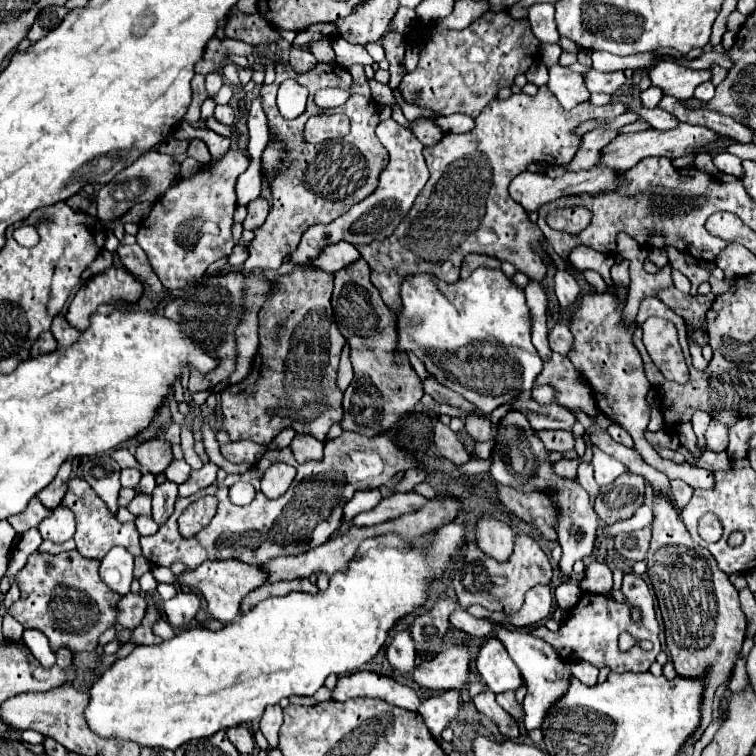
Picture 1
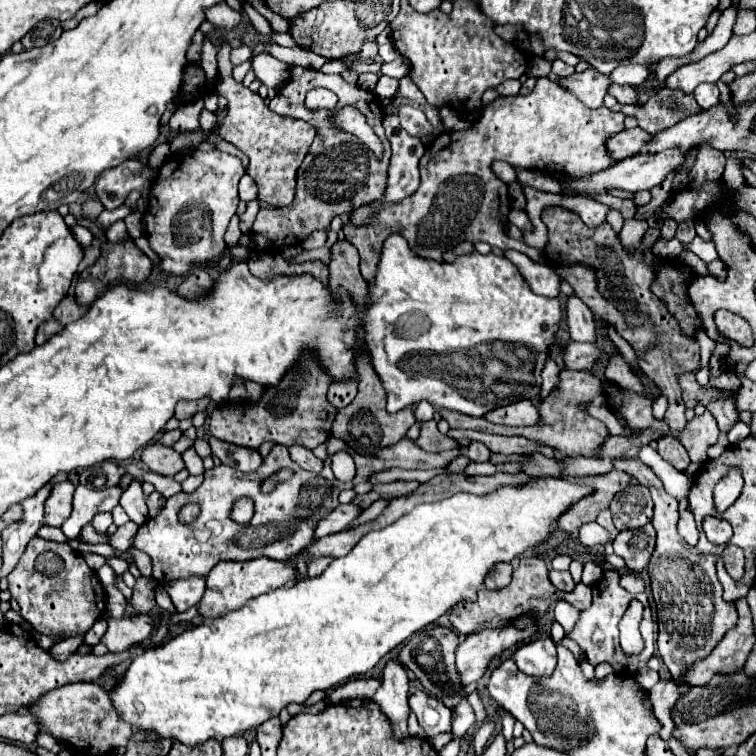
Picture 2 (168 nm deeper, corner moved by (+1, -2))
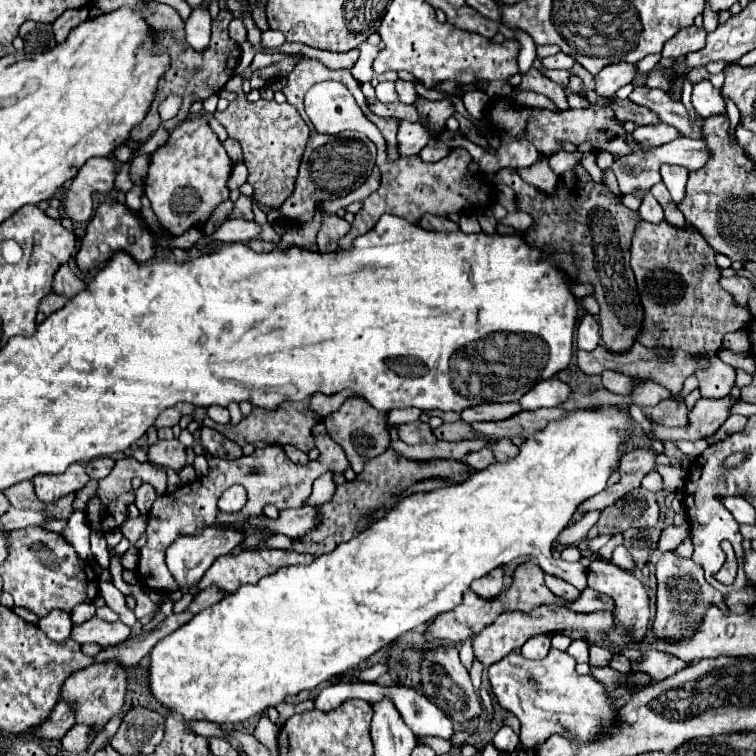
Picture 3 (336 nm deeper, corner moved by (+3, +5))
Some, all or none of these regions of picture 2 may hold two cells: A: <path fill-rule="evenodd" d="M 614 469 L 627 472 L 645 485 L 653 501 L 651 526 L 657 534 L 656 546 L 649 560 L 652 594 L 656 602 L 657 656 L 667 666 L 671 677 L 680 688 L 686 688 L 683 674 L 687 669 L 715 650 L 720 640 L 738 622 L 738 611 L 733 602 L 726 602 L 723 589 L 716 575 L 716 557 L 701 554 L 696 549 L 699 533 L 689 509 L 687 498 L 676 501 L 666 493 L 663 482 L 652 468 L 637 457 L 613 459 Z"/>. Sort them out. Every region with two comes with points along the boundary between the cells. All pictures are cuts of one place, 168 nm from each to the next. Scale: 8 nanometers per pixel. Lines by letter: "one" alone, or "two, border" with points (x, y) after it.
A: two, border (679, 501), (677, 530), (695, 547)

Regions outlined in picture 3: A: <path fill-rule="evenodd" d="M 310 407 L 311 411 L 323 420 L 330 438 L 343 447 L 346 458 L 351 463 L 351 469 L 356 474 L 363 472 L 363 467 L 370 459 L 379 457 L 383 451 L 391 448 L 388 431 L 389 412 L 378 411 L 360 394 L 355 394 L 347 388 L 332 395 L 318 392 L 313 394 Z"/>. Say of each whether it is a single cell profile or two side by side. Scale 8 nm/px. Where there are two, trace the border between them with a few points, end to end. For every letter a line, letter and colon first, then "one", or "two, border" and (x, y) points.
A: two, border (355, 395), (351, 395), (334, 412), (330, 412), (322, 419)

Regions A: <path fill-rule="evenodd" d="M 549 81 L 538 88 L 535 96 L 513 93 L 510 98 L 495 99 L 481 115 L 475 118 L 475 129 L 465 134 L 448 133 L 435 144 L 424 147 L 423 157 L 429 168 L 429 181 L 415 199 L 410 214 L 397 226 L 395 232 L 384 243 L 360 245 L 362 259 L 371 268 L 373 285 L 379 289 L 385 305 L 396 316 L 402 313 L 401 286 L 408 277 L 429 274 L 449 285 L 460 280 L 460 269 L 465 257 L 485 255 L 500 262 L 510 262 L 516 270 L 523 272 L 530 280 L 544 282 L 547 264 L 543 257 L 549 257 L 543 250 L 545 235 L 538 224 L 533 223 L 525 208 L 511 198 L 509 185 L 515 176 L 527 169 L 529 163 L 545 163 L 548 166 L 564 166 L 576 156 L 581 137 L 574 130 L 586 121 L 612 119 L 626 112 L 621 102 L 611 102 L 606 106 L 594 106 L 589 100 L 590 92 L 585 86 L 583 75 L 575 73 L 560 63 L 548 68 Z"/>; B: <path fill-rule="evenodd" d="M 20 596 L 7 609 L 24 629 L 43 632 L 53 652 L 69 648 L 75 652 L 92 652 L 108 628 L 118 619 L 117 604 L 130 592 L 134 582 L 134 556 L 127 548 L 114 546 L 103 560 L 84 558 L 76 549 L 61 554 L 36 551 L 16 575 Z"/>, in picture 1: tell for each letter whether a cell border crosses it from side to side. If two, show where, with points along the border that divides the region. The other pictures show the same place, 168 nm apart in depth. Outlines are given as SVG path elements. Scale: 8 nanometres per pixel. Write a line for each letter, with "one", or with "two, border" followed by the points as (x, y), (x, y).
A: two, border (546, 84), (546, 87), (564, 108), (570, 108), (581, 101), (587, 101)
B: two, border (100, 561), (98, 567), (100, 577), (110, 589), (122, 595)

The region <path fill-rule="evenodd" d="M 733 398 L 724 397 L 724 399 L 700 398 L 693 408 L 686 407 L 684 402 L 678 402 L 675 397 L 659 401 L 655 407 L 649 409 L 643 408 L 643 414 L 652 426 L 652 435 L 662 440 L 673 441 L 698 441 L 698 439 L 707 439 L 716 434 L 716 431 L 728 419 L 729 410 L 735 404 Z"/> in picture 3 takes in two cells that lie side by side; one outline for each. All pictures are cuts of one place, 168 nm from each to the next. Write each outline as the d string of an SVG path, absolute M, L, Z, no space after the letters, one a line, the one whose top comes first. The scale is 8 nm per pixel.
M700 398L689 410L686 426L667 427L651 420L649 410L643 408L643 414L652 426L652 435L662 440L698 441L716 434L716 431L728 419L729 410L735 404L733 398L724 399Z
M675 397L659 401L655 407L648 409L651 420L667 427L686 426L689 408L684 402L678 402Z

